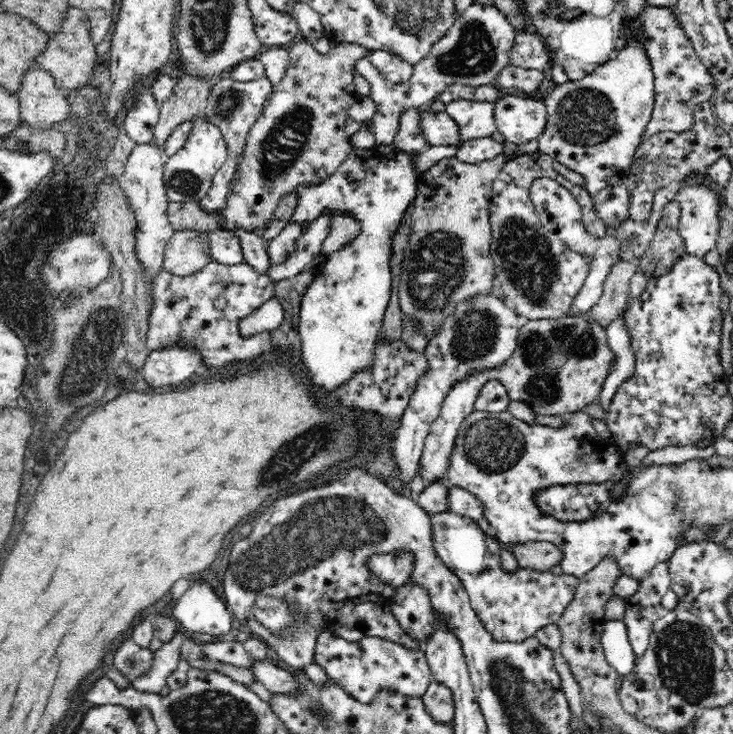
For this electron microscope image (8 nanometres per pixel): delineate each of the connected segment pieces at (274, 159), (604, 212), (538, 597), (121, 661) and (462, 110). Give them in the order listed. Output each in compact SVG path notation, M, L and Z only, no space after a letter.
M299 38L288 46L288 53L286 72L280 82L274 84L275 94L267 99L262 112L248 131L234 179L230 182L231 190L227 195L226 206L220 212L208 214L200 208L199 202L169 202L166 216L175 231L208 232L233 228L255 231L267 227L283 196L294 193L295 188L304 183L322 182L332 176L348 158L352 146L344 126L349 117L349 106L359 98L352 81L354 64L364 57L369 57L369 51L358 43L340 42L338 46L333 46L327 55L322 55L314 49L313 41Z
M630 32L630 37L621 40L622 48L606 62L600 64L590 74L577 81L566 81L541 94L546 107L546 126L539 134L539 151L558 160L570 170L574 170L584 178L584 187L592 195L598 217L606 226L615 227L629 217L629 188L625 183L632 160L641 138L646 130L654 106L654 73L646 51L639 45L637 32Z
M450 510L438 512L430 518L434 550L438 558L461 578L470 604L495 639L522 642L525 638L535 636L539 628L556 623L562 616L565 606L573 599L578 577L524 568L506 572L500 567L499 556L503 545L491 532L483 532L476 521Z
M126 639L114 652L112 662L113 666L131 682L149 669L152 657L153 652L150 649L142 648L132 639Z
M456 100L445 106L445 111L459 128L459 140L490 137L497 130L494 122L494 101L476 102Z

